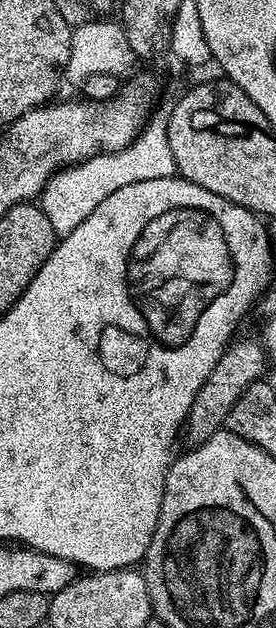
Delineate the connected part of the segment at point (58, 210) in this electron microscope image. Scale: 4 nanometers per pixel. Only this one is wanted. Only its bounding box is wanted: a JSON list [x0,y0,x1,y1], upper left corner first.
[40,110,177,238]

